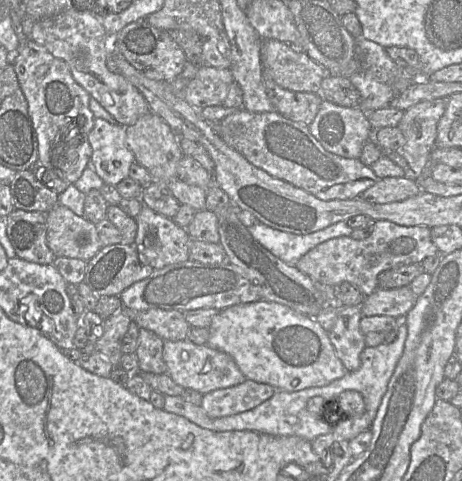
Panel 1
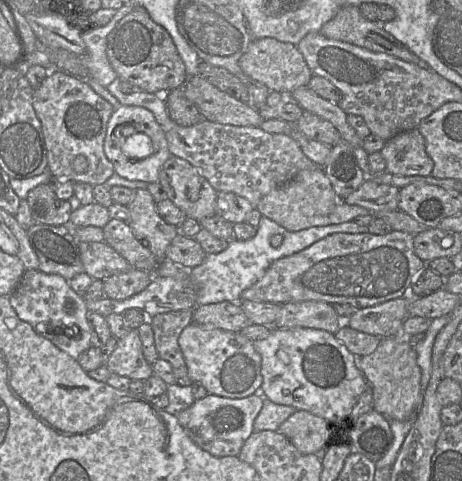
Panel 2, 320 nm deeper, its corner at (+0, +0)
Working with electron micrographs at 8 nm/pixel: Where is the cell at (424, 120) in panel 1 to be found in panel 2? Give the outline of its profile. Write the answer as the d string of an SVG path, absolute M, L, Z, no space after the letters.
M418 128L401 132L386 141L381 154L388 173L431 176L434 163L426 152L425 139Z

